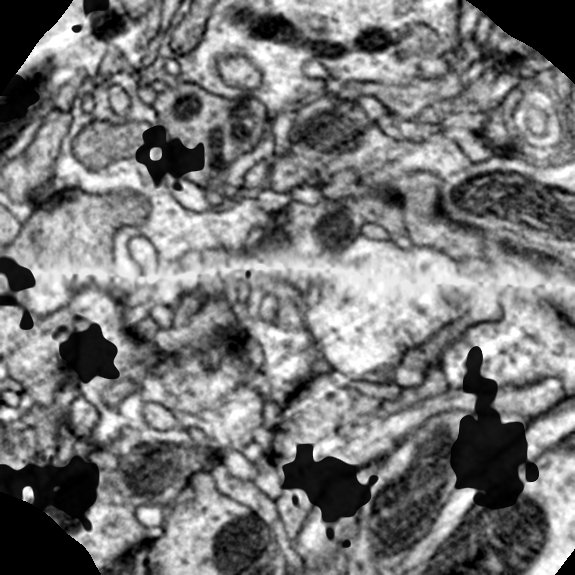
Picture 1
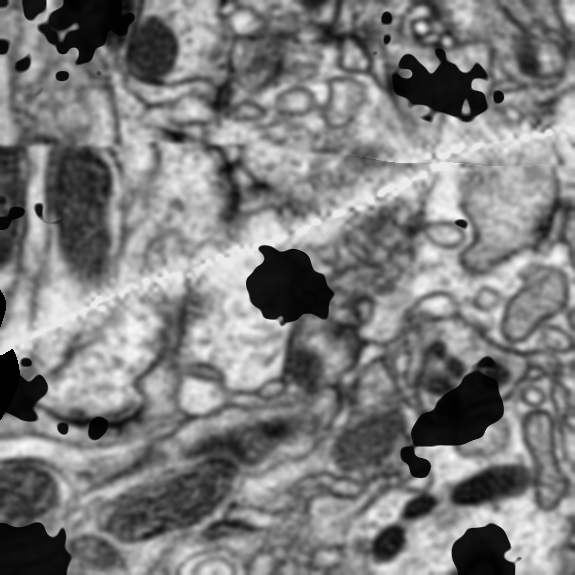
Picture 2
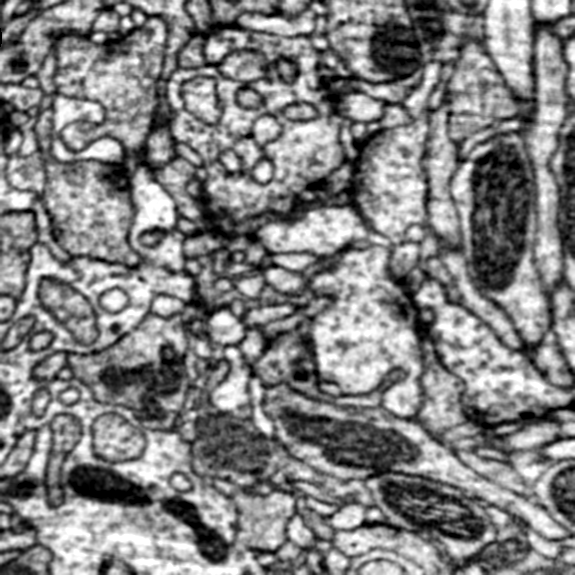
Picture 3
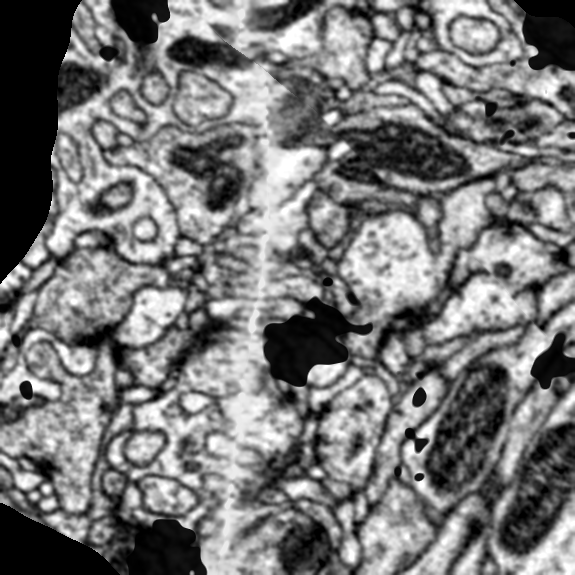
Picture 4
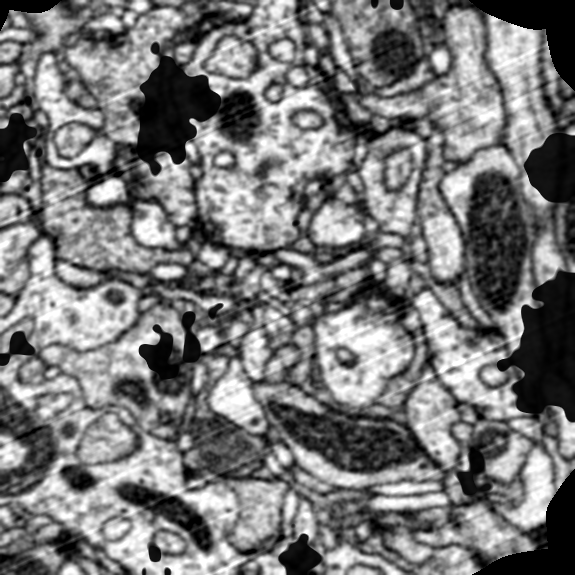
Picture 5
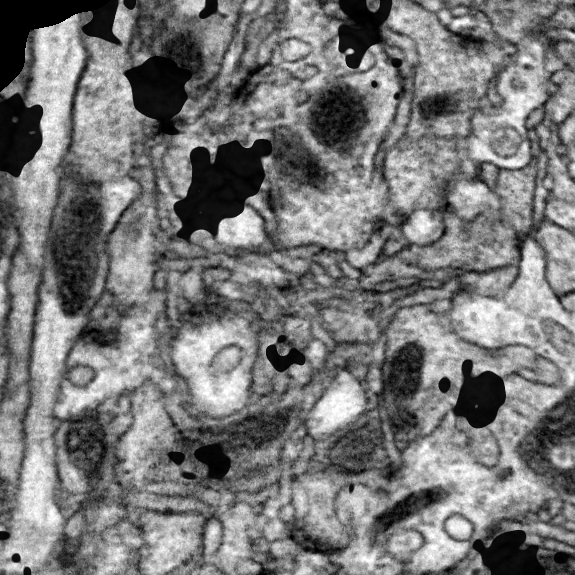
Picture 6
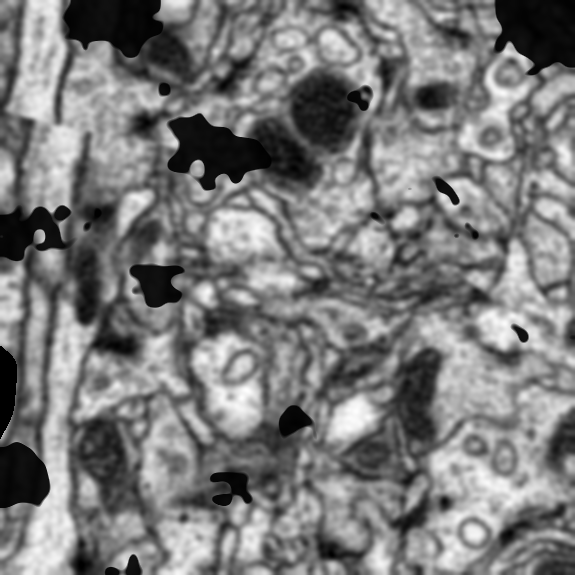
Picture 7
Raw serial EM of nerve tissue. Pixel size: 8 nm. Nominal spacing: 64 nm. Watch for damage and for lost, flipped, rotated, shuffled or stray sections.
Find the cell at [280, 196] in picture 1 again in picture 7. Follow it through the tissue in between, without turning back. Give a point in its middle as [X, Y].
[356, 418]

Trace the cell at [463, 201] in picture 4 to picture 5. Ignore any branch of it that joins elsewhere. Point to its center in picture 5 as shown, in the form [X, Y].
[430, 411]

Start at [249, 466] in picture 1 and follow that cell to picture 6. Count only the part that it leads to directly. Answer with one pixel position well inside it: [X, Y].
[114, 108]

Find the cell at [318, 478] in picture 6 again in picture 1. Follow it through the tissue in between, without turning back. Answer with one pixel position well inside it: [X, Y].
[409, 99]

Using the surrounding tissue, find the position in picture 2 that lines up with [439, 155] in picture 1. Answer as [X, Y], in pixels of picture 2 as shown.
[267, 489]

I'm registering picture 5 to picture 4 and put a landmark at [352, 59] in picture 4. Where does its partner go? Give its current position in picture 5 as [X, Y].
[272, 508]

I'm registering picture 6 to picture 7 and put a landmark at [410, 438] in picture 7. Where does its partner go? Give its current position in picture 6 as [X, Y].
[395, 432]

